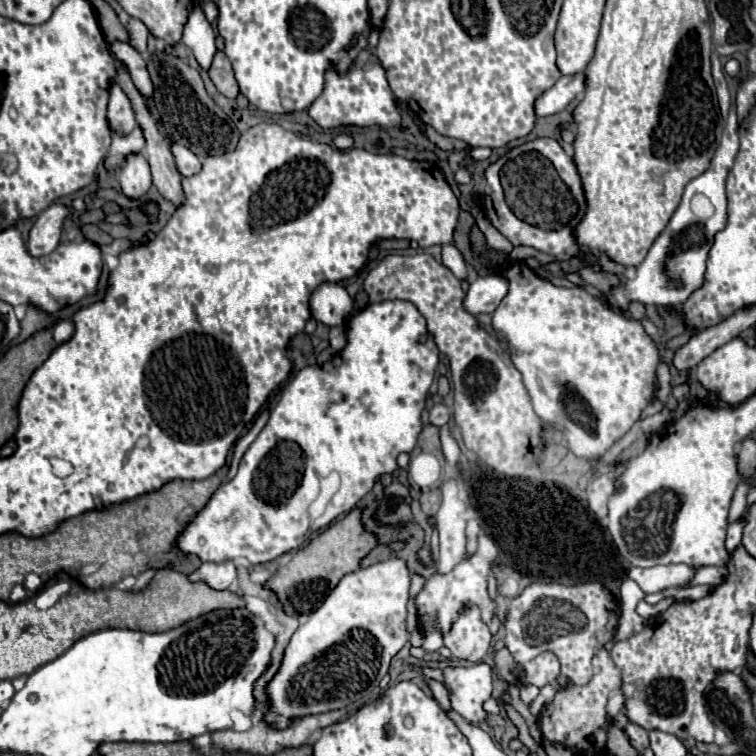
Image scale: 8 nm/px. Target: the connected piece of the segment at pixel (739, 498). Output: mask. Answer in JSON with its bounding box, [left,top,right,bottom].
[728,480,748,522]

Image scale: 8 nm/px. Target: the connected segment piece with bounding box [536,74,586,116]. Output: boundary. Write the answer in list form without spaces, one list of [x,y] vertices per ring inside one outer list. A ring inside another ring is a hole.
[[[584,74],[562,76],[548,92],[536,100],[536,114],[550,116],[564,110],[580,92],[584,92]]]

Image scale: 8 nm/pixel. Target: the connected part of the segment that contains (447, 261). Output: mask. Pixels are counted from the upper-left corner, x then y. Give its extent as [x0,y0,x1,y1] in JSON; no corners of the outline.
[442,244,466,280]

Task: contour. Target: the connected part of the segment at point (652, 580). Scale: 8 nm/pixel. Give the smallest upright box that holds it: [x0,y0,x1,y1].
[628,564,694,594]

